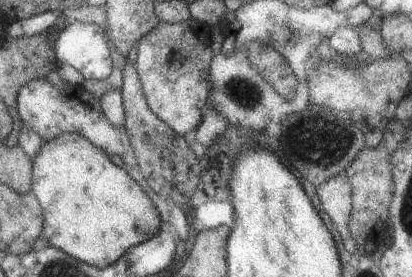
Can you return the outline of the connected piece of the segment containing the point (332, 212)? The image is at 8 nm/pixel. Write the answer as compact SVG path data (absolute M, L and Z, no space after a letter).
M340 171L336 176L316 186L316 194L320 199L322 210L328 214L328 218L340 234L346 252L350 254L358 252L348 228L352 200L351 188L345 171Z

